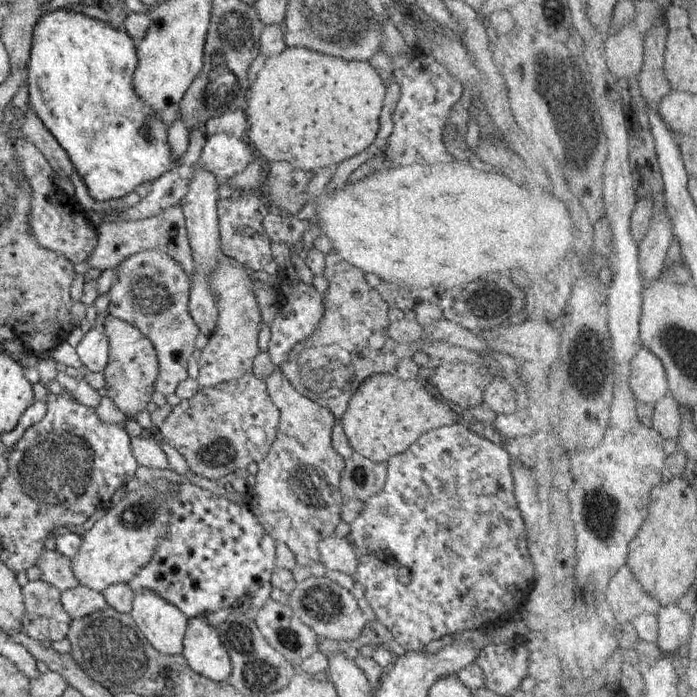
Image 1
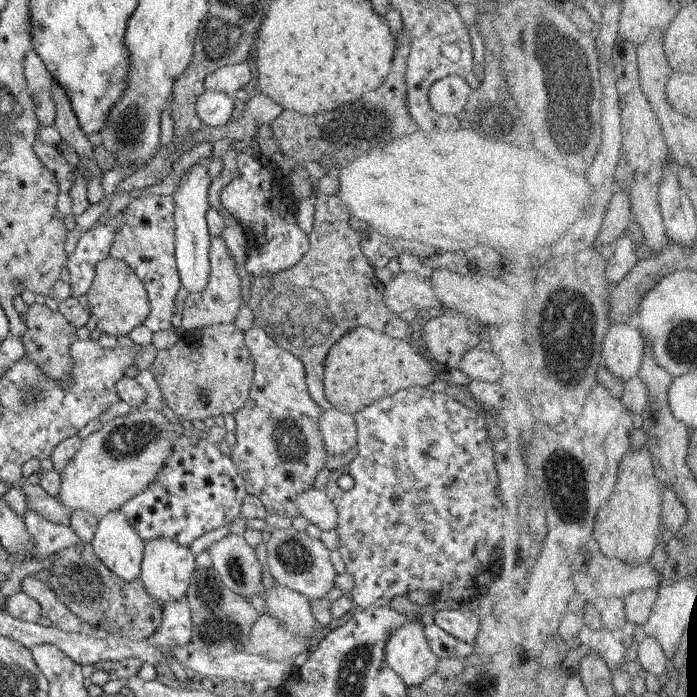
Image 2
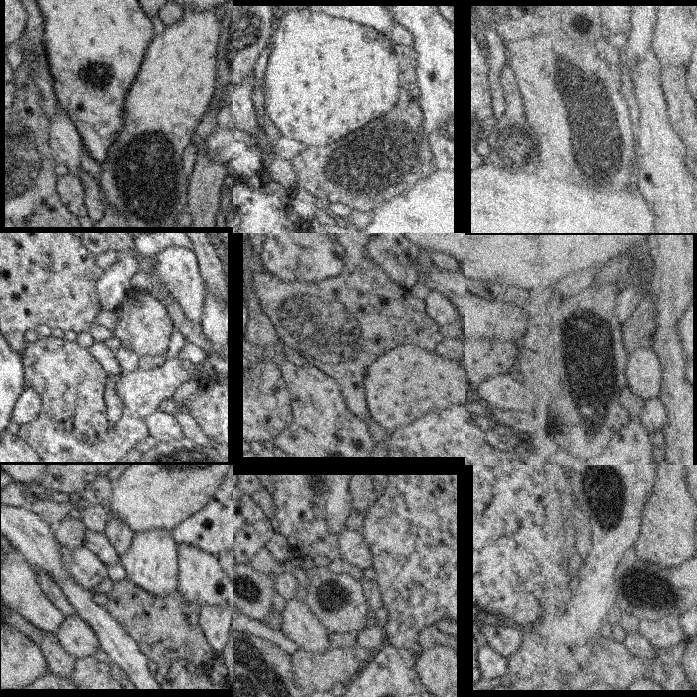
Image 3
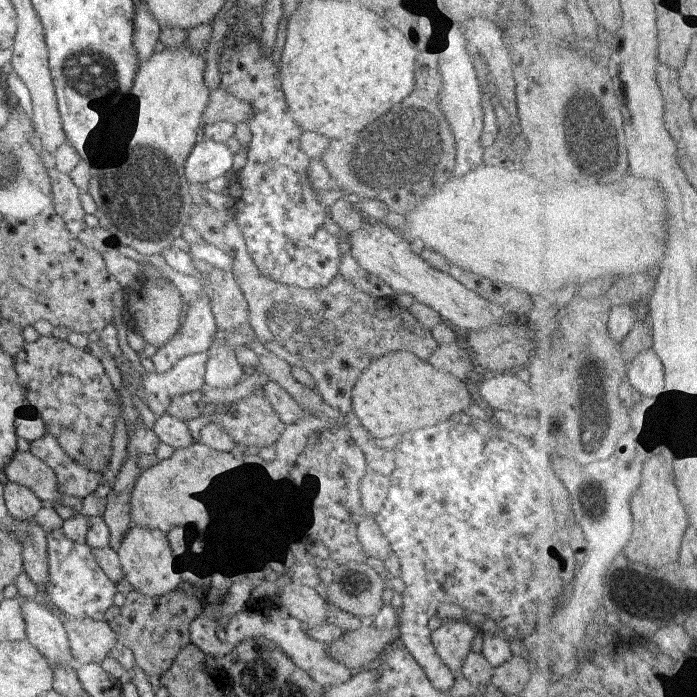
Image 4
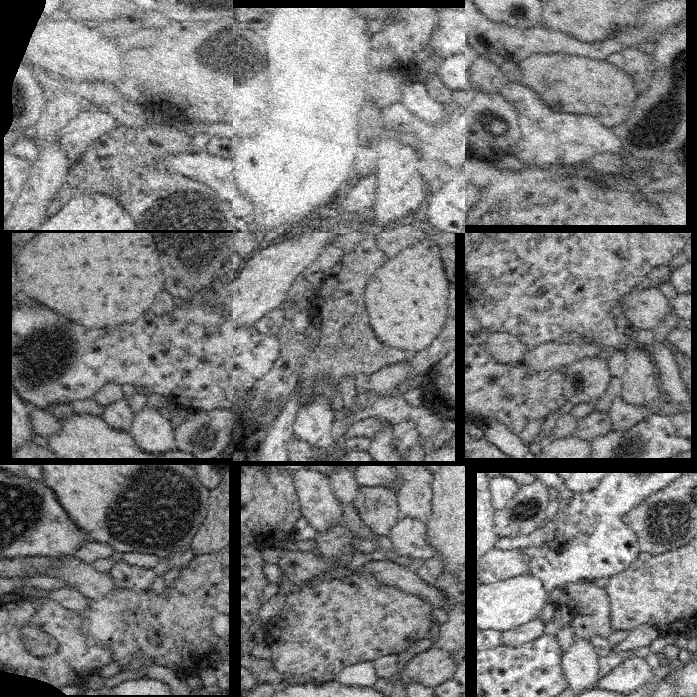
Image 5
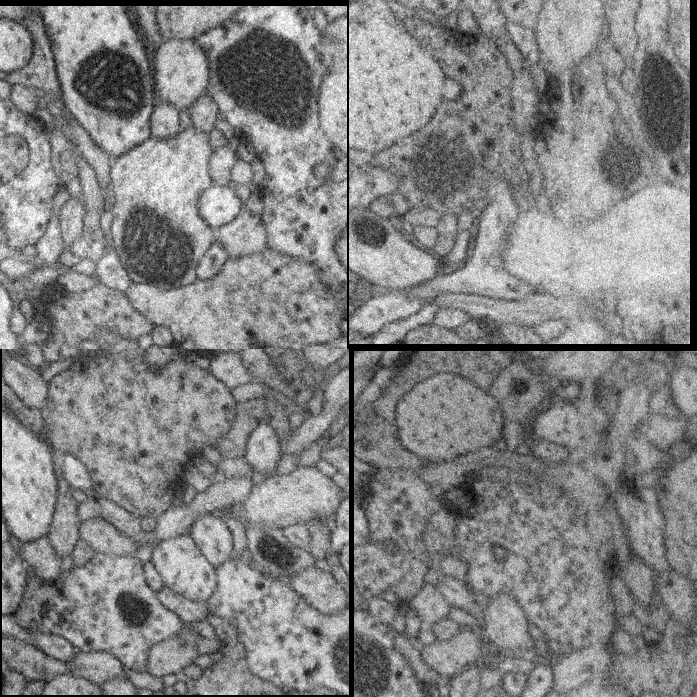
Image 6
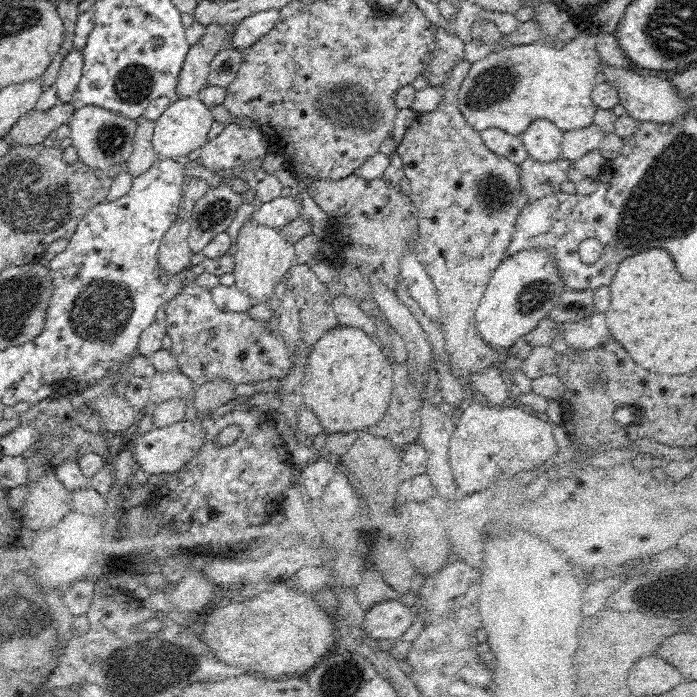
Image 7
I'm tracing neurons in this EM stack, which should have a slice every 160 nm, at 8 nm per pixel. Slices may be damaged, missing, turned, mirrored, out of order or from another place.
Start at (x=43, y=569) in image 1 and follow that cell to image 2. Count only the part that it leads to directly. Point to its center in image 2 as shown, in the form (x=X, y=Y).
(x=38, y=500)

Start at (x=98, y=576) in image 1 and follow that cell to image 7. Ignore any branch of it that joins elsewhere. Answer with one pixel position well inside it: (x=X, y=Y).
(x=263, y=259)

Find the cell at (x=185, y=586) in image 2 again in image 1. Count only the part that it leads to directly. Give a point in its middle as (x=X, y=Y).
(x=203, y=649)

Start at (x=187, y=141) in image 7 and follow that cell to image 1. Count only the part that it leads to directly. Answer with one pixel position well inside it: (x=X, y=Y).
(x=160, y=622)

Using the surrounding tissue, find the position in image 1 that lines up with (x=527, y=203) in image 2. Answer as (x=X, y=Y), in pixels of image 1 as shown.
(x=540, y=236)

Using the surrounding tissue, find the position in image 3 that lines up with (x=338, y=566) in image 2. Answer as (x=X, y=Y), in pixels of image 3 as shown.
(x=365, y=605)

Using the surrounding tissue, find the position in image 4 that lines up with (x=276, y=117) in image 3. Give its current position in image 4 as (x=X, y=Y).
(x=287, y=112)

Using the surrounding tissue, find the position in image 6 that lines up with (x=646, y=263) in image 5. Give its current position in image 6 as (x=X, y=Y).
(x=551, y=634)

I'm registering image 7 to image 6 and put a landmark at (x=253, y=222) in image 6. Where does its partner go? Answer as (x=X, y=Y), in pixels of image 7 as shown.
(x=534, y=184)

